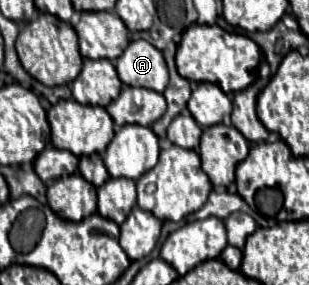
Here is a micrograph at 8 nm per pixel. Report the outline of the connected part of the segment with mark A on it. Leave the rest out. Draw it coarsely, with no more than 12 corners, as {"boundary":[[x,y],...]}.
{"boundary":[[129,42],[115,60],[121,82],[163,92],[169,82],[161,50]]}

